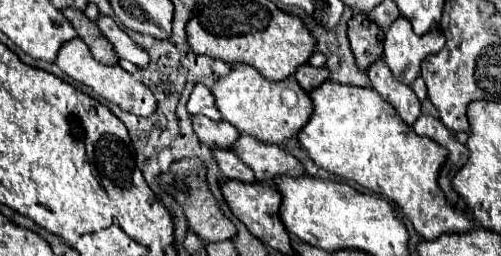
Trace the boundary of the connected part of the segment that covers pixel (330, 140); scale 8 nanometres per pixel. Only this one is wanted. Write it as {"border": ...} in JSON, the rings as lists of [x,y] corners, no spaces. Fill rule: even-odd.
{"border":[[[325,82],[309,96],[315,112],[297,138],[317,166],[391,200],[425,240],[475,228],[473,218],[463,210],[457,212],[437,186],[437,174],[445,164],[447,150],[431,138],[415,134],[413,126],[401,122],[399,114],[377,90]]]}

